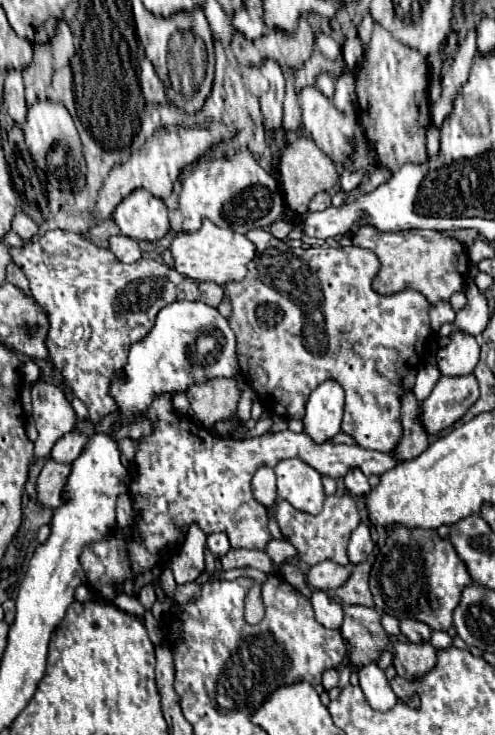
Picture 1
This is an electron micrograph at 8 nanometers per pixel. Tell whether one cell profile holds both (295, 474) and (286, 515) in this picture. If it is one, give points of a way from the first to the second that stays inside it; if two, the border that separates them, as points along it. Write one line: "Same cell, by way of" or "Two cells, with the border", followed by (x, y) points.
Two cells, with the border (278, 498), (288, 501), (297, 511), (304, 511), (309, 513), (309, 515), (315, 516), (322, 511), (326, 496)

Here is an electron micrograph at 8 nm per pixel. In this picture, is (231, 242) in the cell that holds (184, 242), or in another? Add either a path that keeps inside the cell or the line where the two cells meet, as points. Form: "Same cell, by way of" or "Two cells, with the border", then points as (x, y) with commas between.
Same cell, by way of (217, 243)

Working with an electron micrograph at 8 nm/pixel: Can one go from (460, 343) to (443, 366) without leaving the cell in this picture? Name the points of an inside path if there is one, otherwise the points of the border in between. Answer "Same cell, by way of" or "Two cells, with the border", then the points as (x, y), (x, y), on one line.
Same cell, by way of (458, 358), (449, 369)

